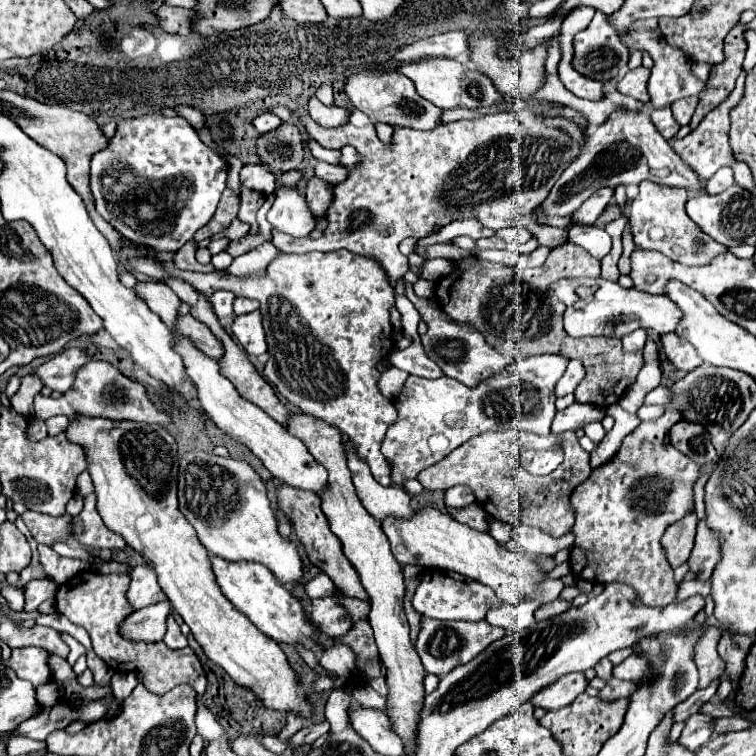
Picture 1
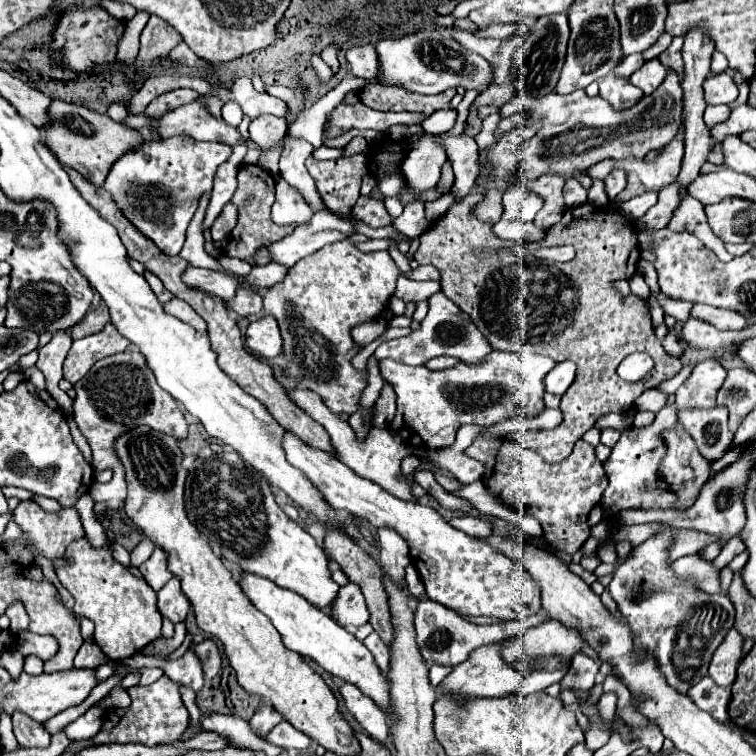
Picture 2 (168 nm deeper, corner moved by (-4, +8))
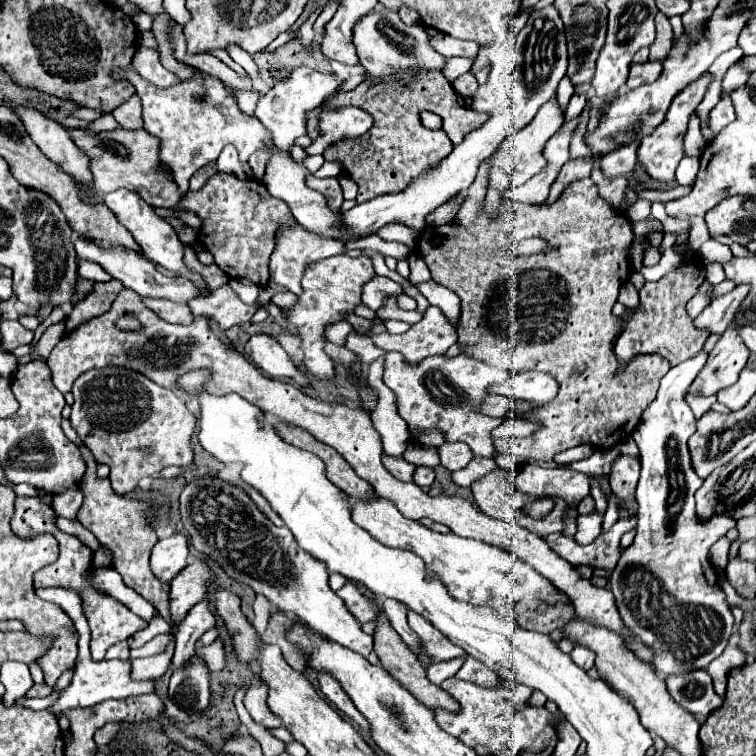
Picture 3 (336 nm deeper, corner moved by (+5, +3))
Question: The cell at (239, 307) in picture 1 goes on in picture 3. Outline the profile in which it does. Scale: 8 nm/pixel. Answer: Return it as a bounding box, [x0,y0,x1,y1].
[188,284,274,330]

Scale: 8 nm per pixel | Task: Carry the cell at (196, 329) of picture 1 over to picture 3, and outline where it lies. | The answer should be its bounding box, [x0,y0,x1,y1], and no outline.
[142,298,194,324]

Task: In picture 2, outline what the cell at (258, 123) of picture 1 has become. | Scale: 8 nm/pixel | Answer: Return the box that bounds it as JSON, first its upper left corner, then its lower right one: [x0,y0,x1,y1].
[249,115,287,147]

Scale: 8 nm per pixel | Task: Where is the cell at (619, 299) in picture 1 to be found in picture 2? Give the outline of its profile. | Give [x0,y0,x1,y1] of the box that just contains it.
[691,303,747,329]

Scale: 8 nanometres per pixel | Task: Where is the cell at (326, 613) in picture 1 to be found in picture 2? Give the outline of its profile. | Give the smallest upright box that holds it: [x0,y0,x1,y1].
[329,583,369,629]

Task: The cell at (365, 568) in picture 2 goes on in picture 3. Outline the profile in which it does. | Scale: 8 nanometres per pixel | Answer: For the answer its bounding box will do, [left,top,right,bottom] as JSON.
[374,614,460,712]

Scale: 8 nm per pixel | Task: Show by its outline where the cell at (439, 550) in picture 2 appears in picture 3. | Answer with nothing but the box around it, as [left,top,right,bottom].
[350,496,574,632]

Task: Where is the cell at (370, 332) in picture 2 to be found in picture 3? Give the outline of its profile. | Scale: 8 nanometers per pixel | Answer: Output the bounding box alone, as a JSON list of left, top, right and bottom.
[324,320,354,346]

